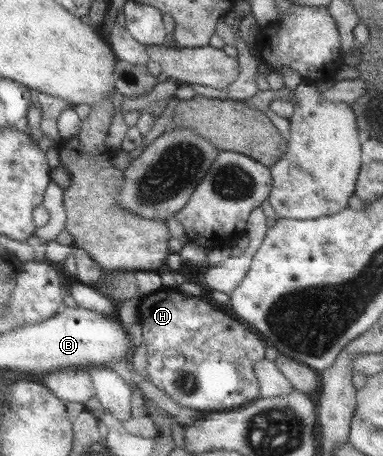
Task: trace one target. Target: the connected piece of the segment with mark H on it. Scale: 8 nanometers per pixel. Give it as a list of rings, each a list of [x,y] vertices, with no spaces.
[[[175,286],[161,288],[140,299],[137,323],[141,325],[141,338],[147,346],[145,373],[149,382],[180,406],[202,414],[235,409],[259,397],[259,386],[253,368],[259,360],[264,359],[265,341],[220,307],[184,294]]]

